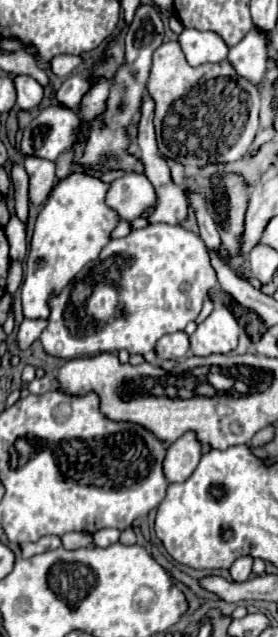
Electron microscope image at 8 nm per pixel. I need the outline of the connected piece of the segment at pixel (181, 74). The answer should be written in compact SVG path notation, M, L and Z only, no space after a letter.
M177 40L165 42L155 50L147 90L155 100L155 132L157 146L163 156L181 162L189 170L195 170L209 162L225 164L239 160L251 148L259 126L259 90L255 84L239 76L229 60L217 64L201 64L193 68L187 64Z

